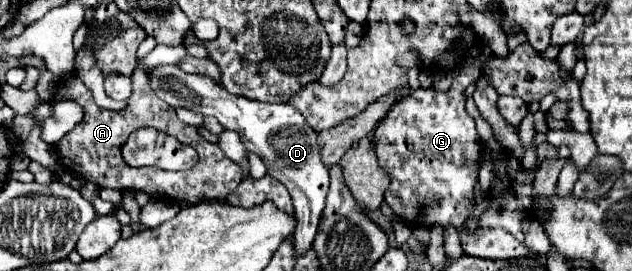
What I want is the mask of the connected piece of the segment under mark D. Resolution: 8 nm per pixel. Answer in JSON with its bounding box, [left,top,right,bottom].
[148,65,330,253]

